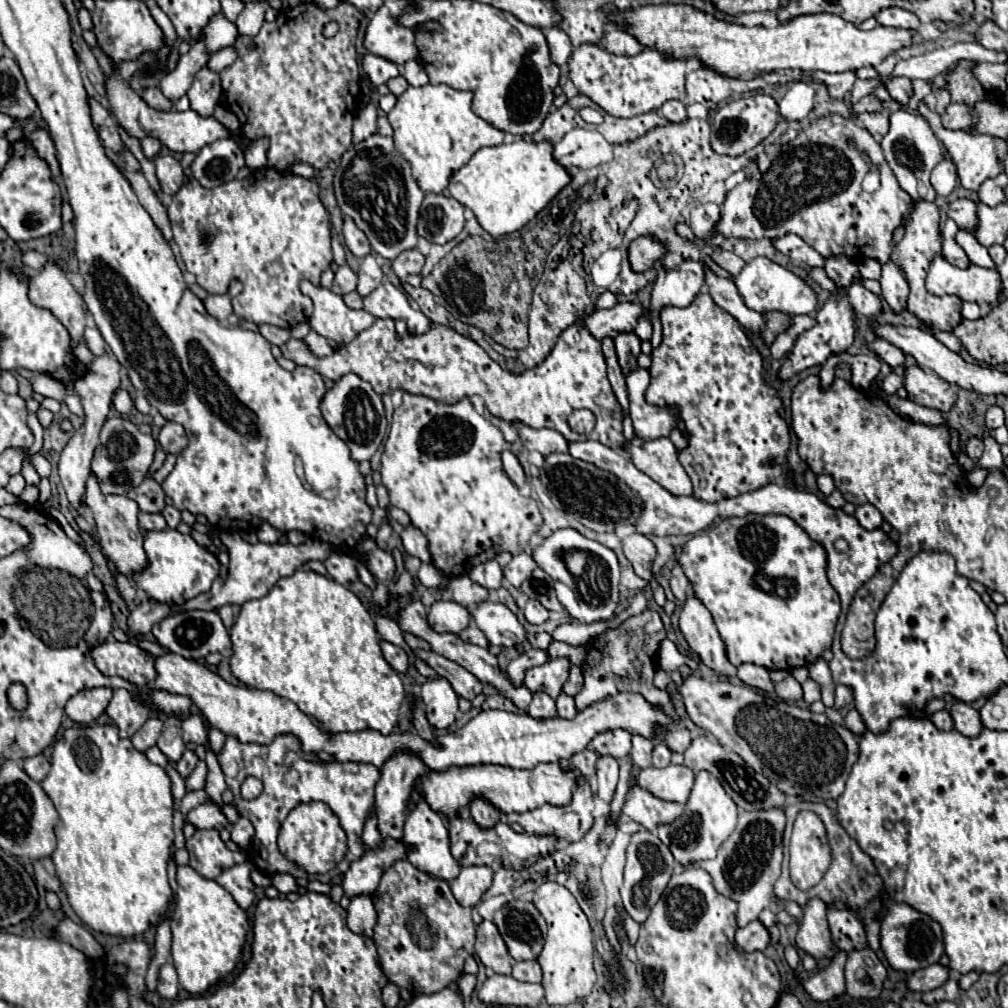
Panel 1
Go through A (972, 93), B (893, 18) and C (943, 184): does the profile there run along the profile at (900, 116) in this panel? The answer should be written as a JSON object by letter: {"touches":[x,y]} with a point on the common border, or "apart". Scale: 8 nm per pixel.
{"A":"apart","B":"apart","C":{"touches":[930,176]}}

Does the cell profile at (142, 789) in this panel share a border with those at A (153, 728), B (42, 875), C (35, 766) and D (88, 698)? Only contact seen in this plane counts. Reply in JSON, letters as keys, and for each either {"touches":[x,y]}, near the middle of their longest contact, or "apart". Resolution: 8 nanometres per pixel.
{"A":{"touches":[135,747]},"B":{"touches":[57,874]},"C":{"touches":[48,772]},"D":{"touches":[89,724]}}

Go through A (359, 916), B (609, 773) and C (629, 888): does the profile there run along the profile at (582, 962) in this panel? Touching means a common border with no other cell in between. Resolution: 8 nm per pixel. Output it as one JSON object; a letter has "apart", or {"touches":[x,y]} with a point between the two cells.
{"A":"apart","B":"apart","C":"apart"}

